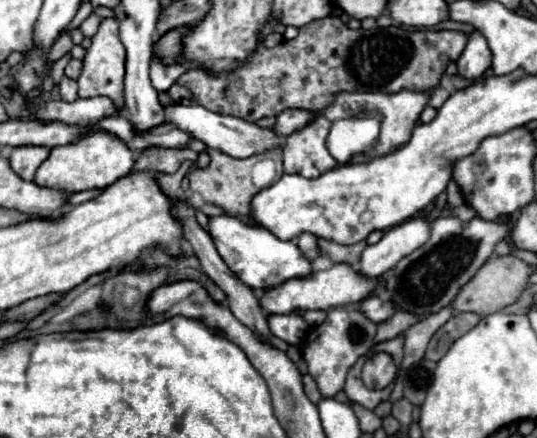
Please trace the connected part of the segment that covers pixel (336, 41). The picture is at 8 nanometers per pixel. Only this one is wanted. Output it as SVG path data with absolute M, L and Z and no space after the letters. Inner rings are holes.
M326 17L300 27L296 39L282 41L272 49L260 47L258 57L254 53L234 71L212 73L204 67L196 67L188 69L178 83L194 93L198 105L214 113L240 117L254 123L262 117L276 117L284 109L316 111L318 107L330 103L338 91L396 93L402 89L434 89L446 65L460 57L466 41L468 33L460 31L410 33L402 27L354 31L338 17Z

